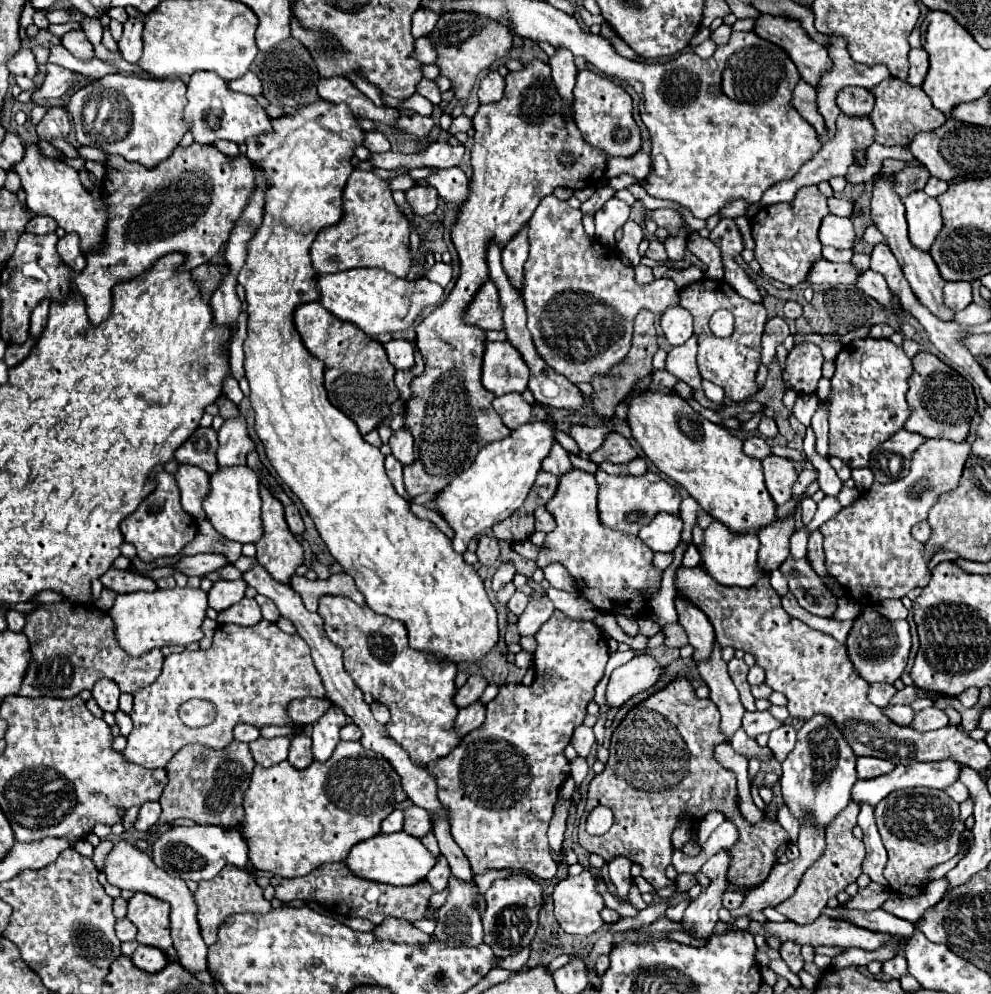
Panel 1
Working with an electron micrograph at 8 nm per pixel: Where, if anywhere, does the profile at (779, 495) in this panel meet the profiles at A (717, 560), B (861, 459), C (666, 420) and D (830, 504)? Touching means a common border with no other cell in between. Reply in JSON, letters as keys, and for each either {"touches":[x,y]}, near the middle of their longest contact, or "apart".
{"A":"apart","B":"apart","C":{"touches":[765,484]},"D":"apart"}

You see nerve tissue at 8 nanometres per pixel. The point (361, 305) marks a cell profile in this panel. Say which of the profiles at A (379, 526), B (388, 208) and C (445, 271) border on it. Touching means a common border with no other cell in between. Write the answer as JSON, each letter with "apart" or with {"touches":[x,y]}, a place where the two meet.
{"A":{"touches":[318,288]},"B":{"touches":[361,267]},"C":{"touches":[433,282]}}

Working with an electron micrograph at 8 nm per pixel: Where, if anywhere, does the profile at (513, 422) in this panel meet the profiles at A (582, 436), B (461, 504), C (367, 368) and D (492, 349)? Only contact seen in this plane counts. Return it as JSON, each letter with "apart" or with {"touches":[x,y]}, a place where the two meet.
{"A":"apart","B":{"touches":[521,425]},"C":"apart","D":{"touches":[508,393]}}

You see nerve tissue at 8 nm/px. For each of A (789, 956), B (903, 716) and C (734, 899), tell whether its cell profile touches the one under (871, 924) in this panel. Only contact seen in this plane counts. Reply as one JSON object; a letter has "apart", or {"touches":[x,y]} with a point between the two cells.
{"A":"apart","B":"apart","C":"apart"}

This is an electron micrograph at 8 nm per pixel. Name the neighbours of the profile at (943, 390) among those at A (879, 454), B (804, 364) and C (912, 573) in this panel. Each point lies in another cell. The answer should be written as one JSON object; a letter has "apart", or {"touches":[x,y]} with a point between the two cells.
{"A":{"touches":[915,432]},"B":"apart","C":{"touches":[947,439]}}

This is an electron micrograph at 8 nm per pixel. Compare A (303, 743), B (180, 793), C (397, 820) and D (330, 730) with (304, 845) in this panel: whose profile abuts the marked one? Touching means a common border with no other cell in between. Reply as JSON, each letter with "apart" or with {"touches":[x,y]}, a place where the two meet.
{"A":{"touches":[298,768]},"B":{"touches":[243,795]},"C":{"touches":[383,819]},"D":{"touches":[330,756]}}

